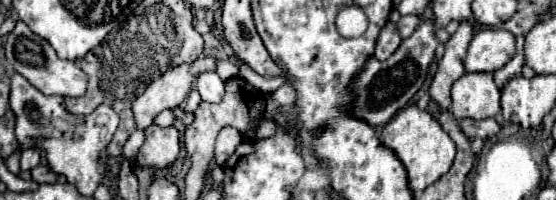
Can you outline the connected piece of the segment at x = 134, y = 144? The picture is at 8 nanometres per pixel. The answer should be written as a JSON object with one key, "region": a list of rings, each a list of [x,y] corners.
{"region":[[[136,129],[136,131],[130,135],[130,139],[126,141],[122,155],[124,155],[126,159],[136,159],[138,149],[142,147],[142,143],[144,143],[144,129]]]}

